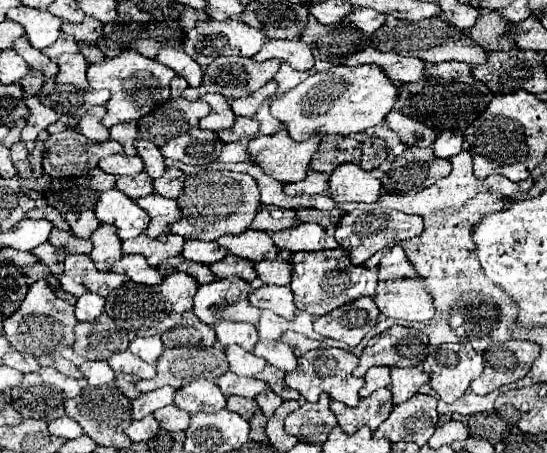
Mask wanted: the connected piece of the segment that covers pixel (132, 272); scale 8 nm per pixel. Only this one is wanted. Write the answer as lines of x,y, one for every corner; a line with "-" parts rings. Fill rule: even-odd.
140,254
124,256
120,262
116,262
116,266
112,266
112,272
126,274
130,280
138,284
148,284
148,286
158,286
164,280
164,274
160,274
158,268
150,266
146,258

